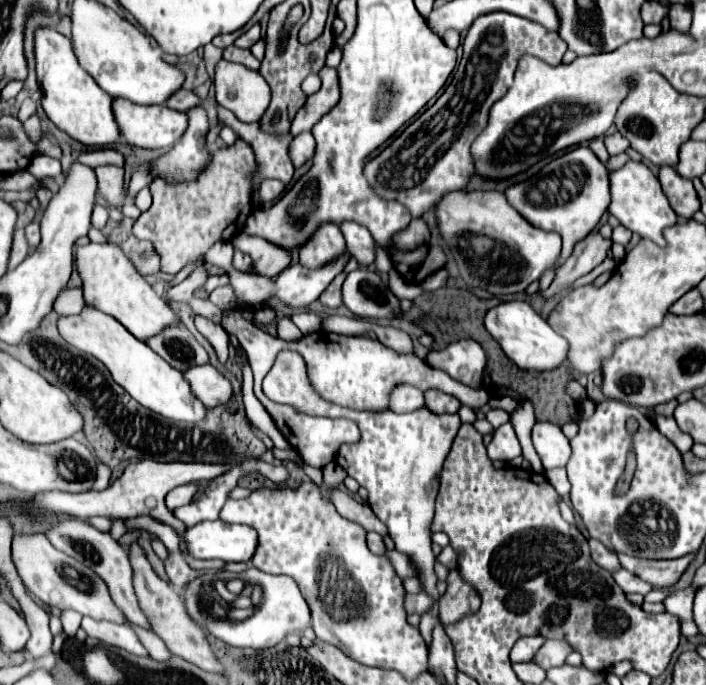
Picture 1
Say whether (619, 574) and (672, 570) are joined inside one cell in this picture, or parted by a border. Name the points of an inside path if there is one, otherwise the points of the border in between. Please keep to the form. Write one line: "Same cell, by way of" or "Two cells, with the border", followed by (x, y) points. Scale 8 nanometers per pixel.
Two cells, with the border (621, 566), (636, 574), (645, 582), (651, 583), (653, 588)

